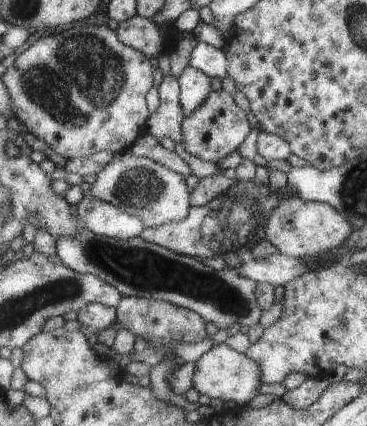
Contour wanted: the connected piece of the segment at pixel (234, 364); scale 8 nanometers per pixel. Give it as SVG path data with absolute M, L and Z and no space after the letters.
M226 343L214 345L195 362L194 376L192 376L192 388L209 398L220 399L222 402L236 402L240 406L247 407L248 402L258 395L258 388L262 384L258 362L248 358L247 354L232 350Z

